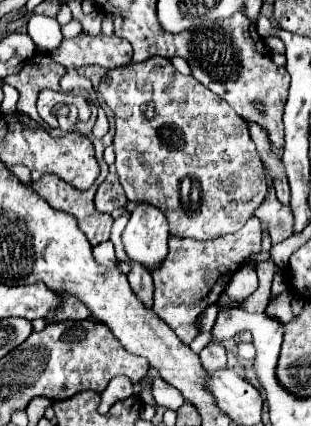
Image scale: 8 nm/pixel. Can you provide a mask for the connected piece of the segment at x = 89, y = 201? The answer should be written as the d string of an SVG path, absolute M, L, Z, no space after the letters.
M93 139L93 145L95 145L95 155L97 155L97 161L101 165L101 175L97 177L97 181L93 183L93 187L89 191L77 191L73 189L71 185L65 185L65 181L61 181L59 177L53 177L53 175L43 175L39 181L31 183L31 189L41 195L53 209L57 211L65 211L65 213L71 213L75 219L77 219L77 225L79 229L85 233L87 241L95 247L103 241L109 241L109 231L111 231L111 225L113 225L113 217L109 213L99 213L93 205L93 197L95 197L95 191L97 191L97 185L107 177L107 163L103 161L103 151L107 147L107 143L103 139Z

